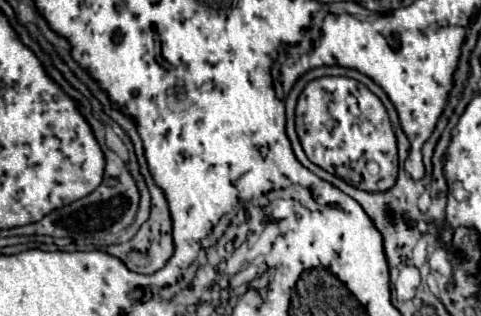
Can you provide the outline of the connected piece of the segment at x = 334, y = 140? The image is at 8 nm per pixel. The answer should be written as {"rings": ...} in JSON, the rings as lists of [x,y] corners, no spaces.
{"rings":[[[340,76],[312,80],[298,98],[296,132],[308,160],[330,174],[334,170],[348,184],[360,188],[360,176],[364,176],[366,192],[382,192],[394,184],[398,174],[396,136],[384,104],[364,84]]]}

